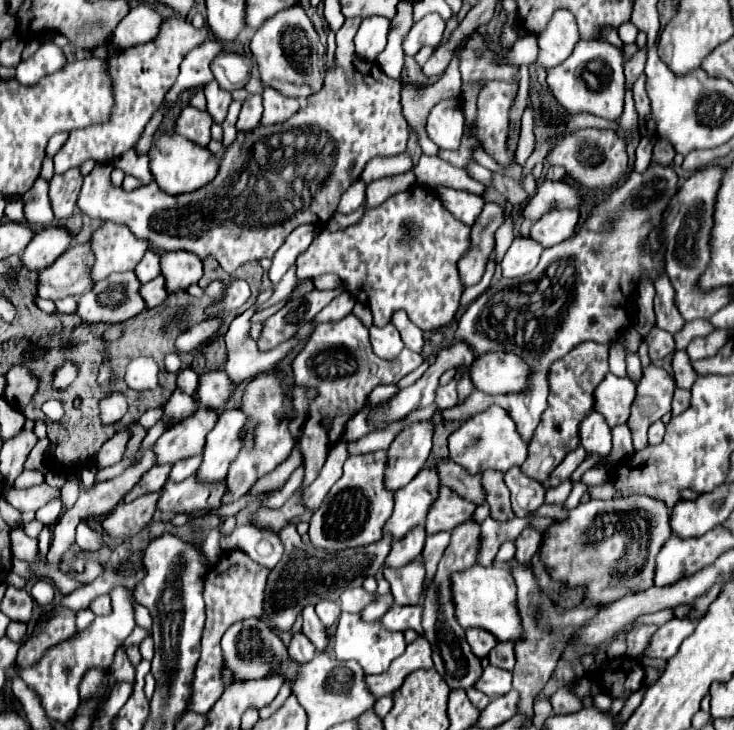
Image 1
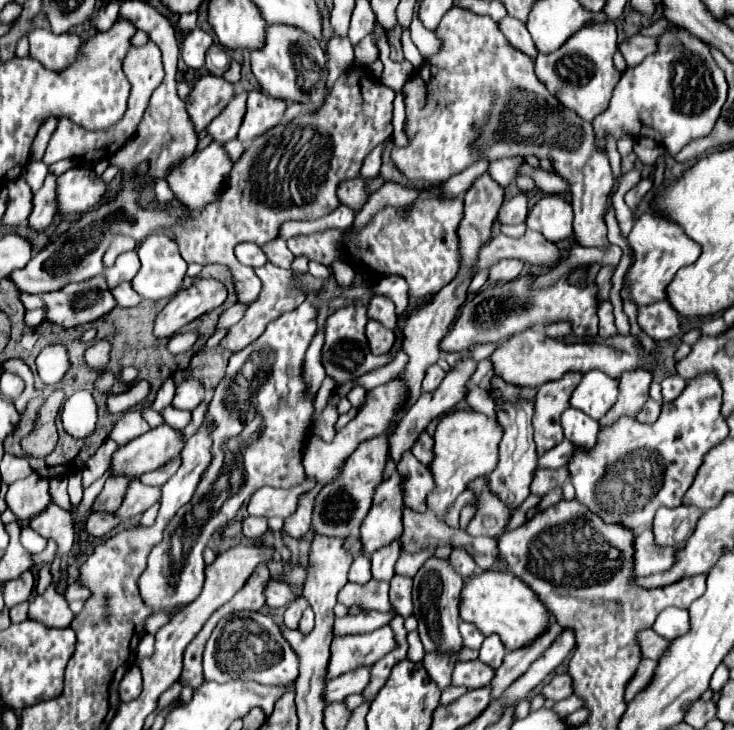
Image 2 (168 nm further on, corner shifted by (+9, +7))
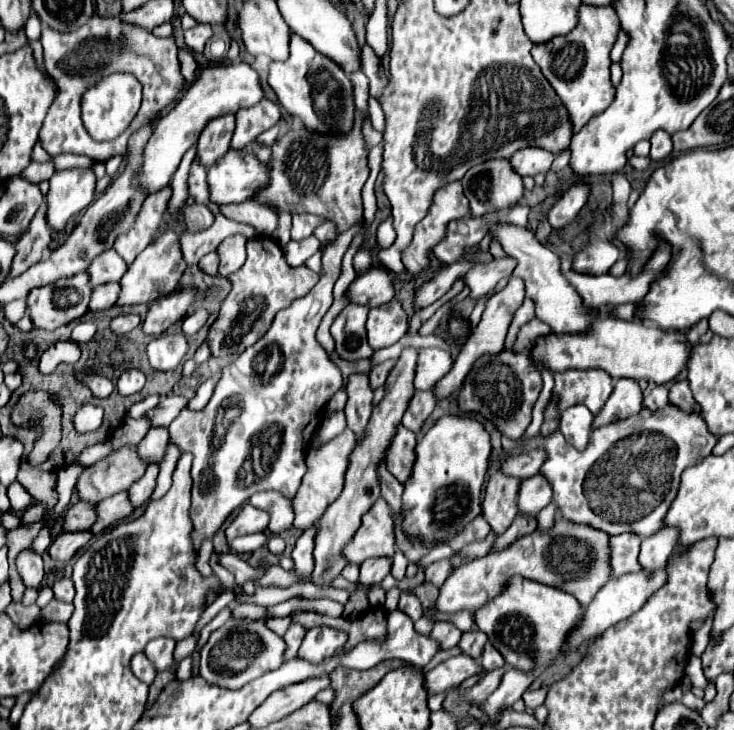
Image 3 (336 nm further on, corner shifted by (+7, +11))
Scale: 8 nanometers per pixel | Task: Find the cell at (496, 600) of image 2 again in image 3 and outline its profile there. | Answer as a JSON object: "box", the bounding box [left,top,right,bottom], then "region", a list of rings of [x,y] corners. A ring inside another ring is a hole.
{"box":[474,576,582,672],"region":[[[514,576],[514,580],[494,596],[494,600],[488,600],[478,608],[478,612],[474,612],[474,622],[482,632],[486,632],[494,648],[502,652],[506,664],[524,672],[542,672],[560,656],[566,632],[576,626],[580,616],[582,608],[574,596],[546,584]]]}

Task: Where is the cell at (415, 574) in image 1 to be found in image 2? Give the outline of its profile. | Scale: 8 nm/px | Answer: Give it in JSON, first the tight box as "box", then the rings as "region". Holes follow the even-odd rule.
{"box":[390,574,412,618],"region":[[[396,574],[390,580],[390,602],[402,618],[412,616],[412,594],[410,592],[412,592],[412,578]]]}

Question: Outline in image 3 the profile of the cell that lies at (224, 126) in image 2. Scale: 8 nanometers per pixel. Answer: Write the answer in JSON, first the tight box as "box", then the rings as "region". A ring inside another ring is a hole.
{"box":[198,114,236,168],"region":[[[234,114],[218,116],[210,120],[210,124],[206,124],[198,138],[198,156],[206,168],[210,168],[216,160],[220,160],[226,154],[226,150],[230,148],[234,128],[236,128]]]}

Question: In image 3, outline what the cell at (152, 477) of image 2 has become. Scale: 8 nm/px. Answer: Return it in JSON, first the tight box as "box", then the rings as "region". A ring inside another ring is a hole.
{"box":[128,464,160,506],"region":[[[150,464],[148,470],[146,470],[146,474],[130,486],[128,494],[130,494],[130,502],[134,506],[142,506],[144,502],[150,500],[150,494],[156,488],[156,476],[158,476],[158,472],[160,472],[160,466],[158,464]]]}

